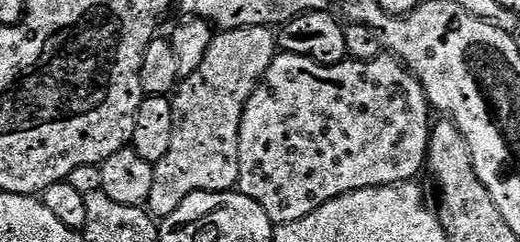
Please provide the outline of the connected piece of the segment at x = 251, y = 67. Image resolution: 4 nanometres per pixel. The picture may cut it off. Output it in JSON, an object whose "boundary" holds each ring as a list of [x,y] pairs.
{"boundary":[[[242,27],[232,31],[220,30],[205,53],[205,61],[197,65],[193,74],[178,84],[173,95],[173,141],[169,153],[154,164],[153,189],[145,204],[146,210],[156,220],[169,217],[189,197],[198,191],[229,191],[239,181],[239,130],[241,117],[255,86],[269,69],[277,54],[277,35],[269,27]]]}

